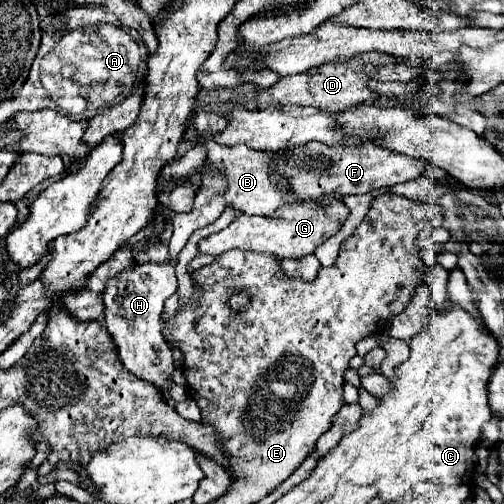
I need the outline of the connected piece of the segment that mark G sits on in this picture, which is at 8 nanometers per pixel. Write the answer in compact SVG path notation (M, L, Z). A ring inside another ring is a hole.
M305 201L305 203L295 203L295 205L285 205L277 215L265 219L265 217L249 217L249 215L239 215L235 217L225 229L211 233L209 237L203 237L199 241L199 253L207 255L221 255L229 249L241 249L241 251L259 251L259 253L273 253L281 259L285 257L303 257L313 253L325 239L333 237L345 223L349 215L349 209L345 207L343 201L325 203L325 207L317 207L315 201Z

